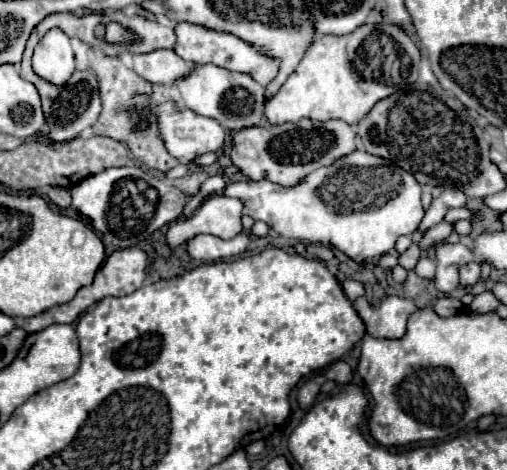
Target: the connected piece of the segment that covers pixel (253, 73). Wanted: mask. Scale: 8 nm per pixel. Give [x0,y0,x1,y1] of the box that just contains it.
[174,23,280,85]

